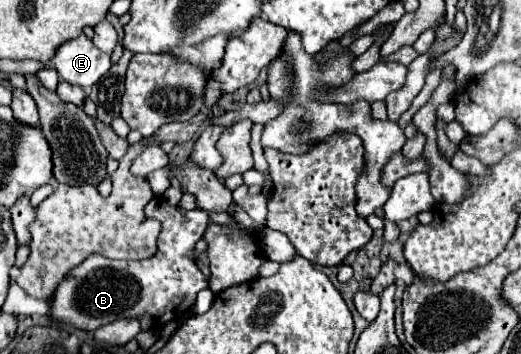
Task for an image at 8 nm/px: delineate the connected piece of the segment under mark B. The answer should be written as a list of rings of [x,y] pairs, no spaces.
[[[154,196],[144,208],[144,216],[162,224],[156,254],[146,260],[110,260],[100,254],[88,256],[78,268],[70,270],[54,290],[48,310],[52,320],[94,332],[114,320],[136,318],[142,330],[152,330],[180,318],[192,308],[196,294],[208,288],[208,278],[200,272],[194,258],[194,246],[210,224],[208,214],[170,206],[162,196]]]

